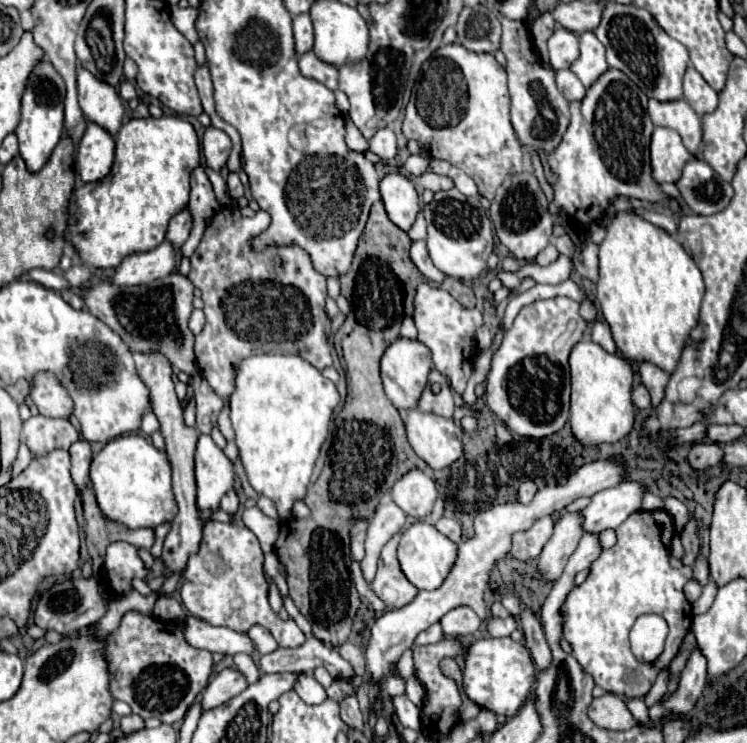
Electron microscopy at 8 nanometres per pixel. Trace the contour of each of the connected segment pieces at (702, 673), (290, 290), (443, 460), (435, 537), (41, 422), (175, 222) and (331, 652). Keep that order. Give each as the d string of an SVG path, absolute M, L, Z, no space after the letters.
M696 646L694 654L690 654L686 662L678 690L666 702L648 708L650 720L656 724L666 720L668 716L684 716L696 704L704 684L706 684L706 656Z
M236 206L220 208L210 220L202 242L196 252L190 256L192 268L188 278L196 288L200 288L204 296L204 314L206 324L204 330L196 336L194 352L196 362L202 376L210 382L216 394L224 400L234 392L234 374L236 364L250 354L264 352L280 352L280 354L298 354L306 358L318 370L332 366L328 334L330 334L330 318L324 308L326 300L326 276L318 274L310 262L310 256L300 246L282 246L282 258L266 260L266 252L258 252L252 248L252 238L262 234L270 226L270 216L260 210L252 218L244 218Z
M418 408L408 410L408 442L432 470L442 470L462 456L462 434L452 418L422 414Z
M414 522L410 528L402 532L402 540L398 546L398 562L406 578L418 590L436 590L448 576L450 568L454 566L454 560L456 560L456 544L442 532L438 532L436 526L428 522Z
M42 414L32 416L24 422L24 442L34 458L50 454L50 450L68 450L80 434L68 420L54 420Z
M188 206L184 210L180 210L172 220L170 220L170 226L168 226L168 232L166 232L166 238L174 244L174 248L178 250L186 238L190 236L190 230L192 230L192 214L188 210Z
M289 595L283 599L283 606L290 618L306 633L306 642L304 642L300 648L278 648L278 650L274 650L274 652L270 652L270 654L260 656L260 670L262 670L264 674L272 674L272 672L310 672L310 670L314 670L316 666L324 666L334 678L350 680L350 676L354 674L352 666L350 666L332 646L326 646L324 642L318 642L318 638L314 638L310 622L300 614Z

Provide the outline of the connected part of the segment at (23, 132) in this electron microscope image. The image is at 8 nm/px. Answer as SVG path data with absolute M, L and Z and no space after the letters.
M40 60L28 78L28 84L26 84L26 90L22 96L22 118L16 128L20 154L30 172L36 172L46 164L54 146L62 138L64 96L66 96L66 84L62 82L62 76L54 70L54 66L50 66L48 60Z

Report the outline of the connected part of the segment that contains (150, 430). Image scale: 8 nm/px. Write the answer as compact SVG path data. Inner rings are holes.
M148 412L148 414L144 414L142 416L142 432L146 434L146 436L152 436L154 432L158 432L160 428L158 428L158 420L156 420L156 416L152 414L152 412Z

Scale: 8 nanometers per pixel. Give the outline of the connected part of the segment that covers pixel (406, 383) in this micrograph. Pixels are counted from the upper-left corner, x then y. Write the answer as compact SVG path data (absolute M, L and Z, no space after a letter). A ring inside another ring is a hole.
M400 336L386 348L386 352L380 360L380 370L382 370L384 392L390 398L390 402L396 408L414 408L424 386L426 386L428 372L432 370L430 350L426 350L426 346L422 346L422 342L418 342L418 340L410 340L410 338Z

